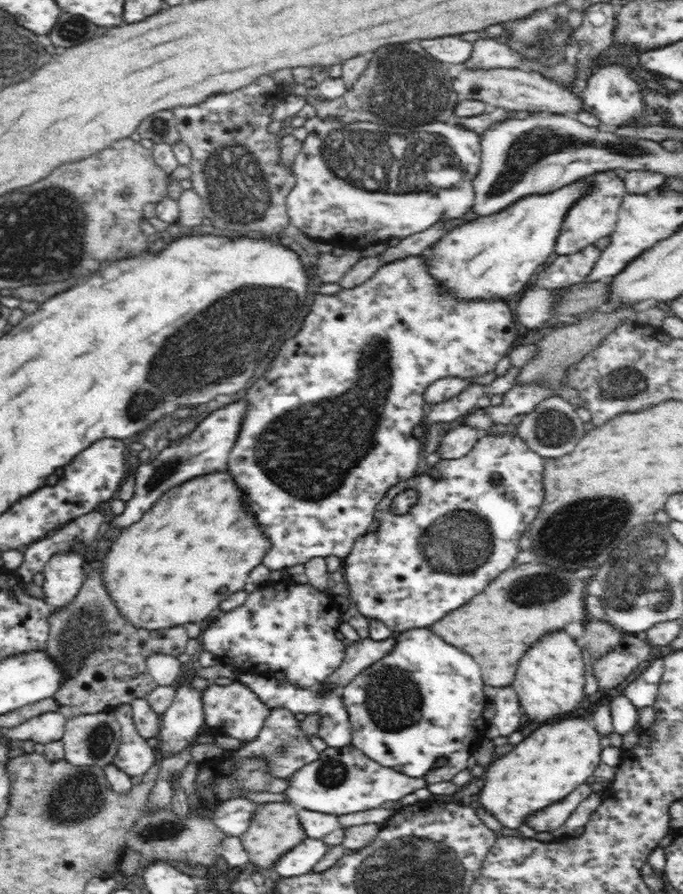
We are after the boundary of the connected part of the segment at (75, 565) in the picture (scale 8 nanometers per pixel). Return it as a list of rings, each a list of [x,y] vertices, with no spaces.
[[[75,552],[56,553],[49,558],[43,568],[44,591],[43,601],[53,609],[62,612],[81,592],[85,571],[82,564],[86,561],[82,554]]]

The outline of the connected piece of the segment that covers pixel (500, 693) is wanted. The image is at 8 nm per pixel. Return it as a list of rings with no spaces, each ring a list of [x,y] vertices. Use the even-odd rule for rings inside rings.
[[[498,688],[491,702],[495,705],[496,713],[494,718],[487,722],[484,736],[493,739],[516,732],[520,728],[523,714],[516,692],[512,688]]]

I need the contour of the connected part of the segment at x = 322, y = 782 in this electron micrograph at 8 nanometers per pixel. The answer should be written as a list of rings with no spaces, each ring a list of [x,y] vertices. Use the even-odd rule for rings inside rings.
[[[350,744],[344,748],[328,747],[320,752],[318,760],[302,766],[290,776],[290,785],[284,793],[297,808],[332,814],[335,817],[380,808],[390,800],[404,802],[413,799],[414,791],[427,785],[424,780],[410,778],[378,764]]]

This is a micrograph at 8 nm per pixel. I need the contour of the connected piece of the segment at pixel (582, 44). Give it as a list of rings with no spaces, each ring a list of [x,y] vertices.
[[[598,2],[583,12],[581,25],[572,32],[572,39],[578,45],[573,55],[577,73],[575,79],[566,86],[572,94],[580,97],[580,92],[586,90],[588,80],[593,74],[590,69],[592,58],[613,46],[614,22],[612,3]]]

